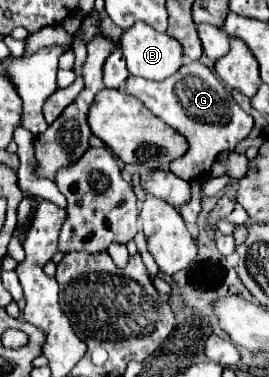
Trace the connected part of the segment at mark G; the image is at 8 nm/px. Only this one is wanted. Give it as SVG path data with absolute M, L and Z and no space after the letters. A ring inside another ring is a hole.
M201 62L183 64L173 76L151 82L145 78L129 76L125 82L125 92L139 98L147 110L159 116L167 126L179 132L189 148L183 158L177 158L169 164L169 170L187 182L205 178L223 150L233 150L243 138L249 136L253 128L253 118L239 108L239 104L231 98L229 90L219 82L219 78Z

